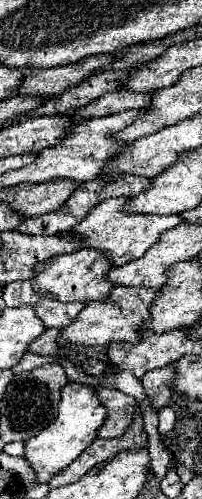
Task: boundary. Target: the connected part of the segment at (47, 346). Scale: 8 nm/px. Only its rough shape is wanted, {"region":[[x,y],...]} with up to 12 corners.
{"region":[[59,328],[45,330],[29,352],[59,354]]}

